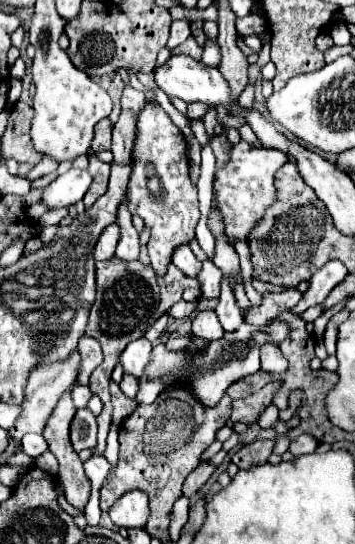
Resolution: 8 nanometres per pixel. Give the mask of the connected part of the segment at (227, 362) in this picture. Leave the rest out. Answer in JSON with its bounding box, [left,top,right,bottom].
[139,321,287,407]

